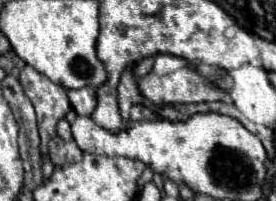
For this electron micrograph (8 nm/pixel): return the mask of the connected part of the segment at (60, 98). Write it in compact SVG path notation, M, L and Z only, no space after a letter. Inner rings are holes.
M32 66L22 68L20 84L36 110L38 130L40 130L40 152L42 158L46 158L48 142L54 136L58 120L64 118L68 110L72 110L70 100L66 96L66 90L60 84L54 84L44 74L36 72Z

